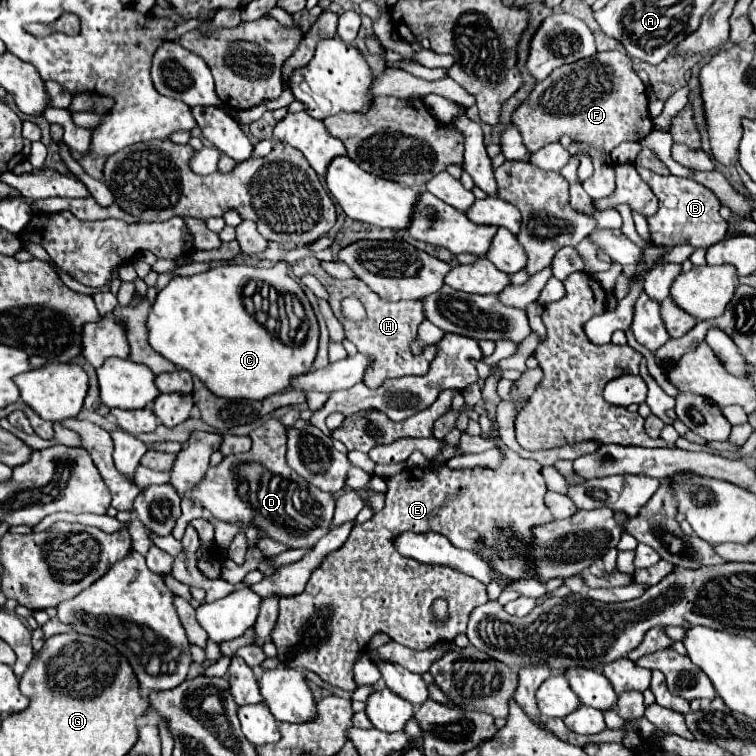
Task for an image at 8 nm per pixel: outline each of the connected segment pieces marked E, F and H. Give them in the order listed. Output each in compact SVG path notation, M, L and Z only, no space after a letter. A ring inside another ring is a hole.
M498 443L498 447L504 449L504 461L502 461L500 467L494 467L494 469L484 467L484 469L474 469L474 473L470 473L470 469L450 469L450 467L438 467L438 469L432 469L432 467L406 467L406 469L402 469L398 475L386 477L388 489L386 489L384 509L378 511L368 523L356 525L356 527L352 529L348 541L346 541L340 549L328 553L328 555L322 559L322 563L312 571L312 577L310 577L310 581L308 581L304 593L294 595L294 597L284 597L284 599L280 599L278 621L276 621L276 627L274 627L272 635L270 635L272 641L274 641L274 645L278 647L278 659L280 659L280 663L286 665L286 667L290 667L290 669L302 669L302 667L304 667L304 669L308 669L308 671L314 671L322 681L326 681L326 683L330 683L330 685L334 685L334 687L340 687L340 689L344 689L344 691L354 691L358 685L356 685L356 681L354 681L352 667L354 667L354 663L360 659L360 655L364 653L364 649L366 649L368 641L372 639L372 635L376 635L376 633L386 633L390 639L394 639L396 643L400 643L400 645L404 645L404 647L410 647L410 649L416 649L416 651L424 651L424 649L436 645L438 641L454 641L456 635L466 633L468 615L472 613L472 609L489 601L486 593L486 586L480 581L476 581L474 577L464 575L464 573L460 573L460 571L456 571L456 569L452 569L452 567L424 565L424 563L418 563L418 561L412 558L400 555L398 549L394 547L394 539L396 539L400 533L404 533L404 531L418 531L418 533L422 533L422 531L436 531L436 533L442 533L442 535L446 535L446 537L450 539L450 543L452 543L454 547L466 549L466 551L474 551L474 553L480 555L482 559L486 559L484 553L482 553L484 547L486 547L486 549L494 549L495 557L492 557L492 565L495 566L498 573L508 575L510 579L528 579L528 577L532 577L532 575L534 575L534 563L532 563L532 557L530 557L530 551L528 551L528 549L532 547L532 539L534 539L534 533L532 533L532 531L534 531L534 527L538 527L538 525L544 525L544 523L554 521L554 517L550 515L550 509L548 509L546 503L544 503L544 495L546 495L548 487L546 487L544 477L542 477L542 473L540 473L540 471L542 471L542 465L540 465L540 463L536 463L536 461L532 461L532 459L522 459L522 457L516 455L514 451L510 453L510 449L508 449L504 443ZM436 599L448 601L448 621L446 621L446 623L436 623L436 619L434 619L432 603L434 603Z
M620 51L596 53L588 59L554 69L550 77L534 87L512 121L522 133L530 153L558 141L562 135L610 153L620 143L640 141L652 131L646 85L632 69L632 59Z
M304 257L300 261L294 263L294 275L302 277L306 273L312 273L314 277L318 277L318 281L326 287L326 291L330 293L330 307L334 311L334 315L338 317L338 321L344 325L346 331L346 339L350 339L360 353L368 353L374 357L374 365L368 369L364 383L372 389L380 387L386 379L390 377L402 377L402 375L426 375L430 361L436 353L436 347L430 345L422 355L412 355L410 353L410 343L416 339L418 333L418 325L426 319L424 311L422 311L422 301L398 301L398 303L390 303L382 297L378 297L364 281L360 279L336 279L332 275L328 275L320 261L316 257ZM346 297L356 297L366 305L366 321L350 321L344 317L342 313L342 299Z

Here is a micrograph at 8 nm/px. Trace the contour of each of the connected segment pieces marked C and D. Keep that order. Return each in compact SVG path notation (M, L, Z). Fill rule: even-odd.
M220 265L206 273L192 277L174 277L162 291L150 309L148 315L148 341L162 357L178 365L180 369L190 371L200 377L200 381L220 397L238 397L262 401L270 395L290 389L294 377L300 377L312 369L314 357L318 351L319 325L313 308L304 291L295 294L303 305L306 319L302 329L306 329L306 339L296 345L296 341L282 341L278 337L280 327L280 309L270 303L270 273L272 269L258 269L248 265ZM248 303L258 303L252 311Z
M268 419L262 427L254 429L250 433L252 449L248 453L240 455L228 455L218 467L210 467L206 471L206 477L194 485L190 497L198 503L202 503L204 509L208 509L216 519L236 523L238 519L244 523L254 523L260 529L262 537L270 537L274 541L280 541L288 545L290 549L296 547L312 547L330 531L332 515L334 515L334 499L332 495L320 491L314 485L308 485L306 479L302 479L298 473L294 473L286 463L286 429L278 419Z

